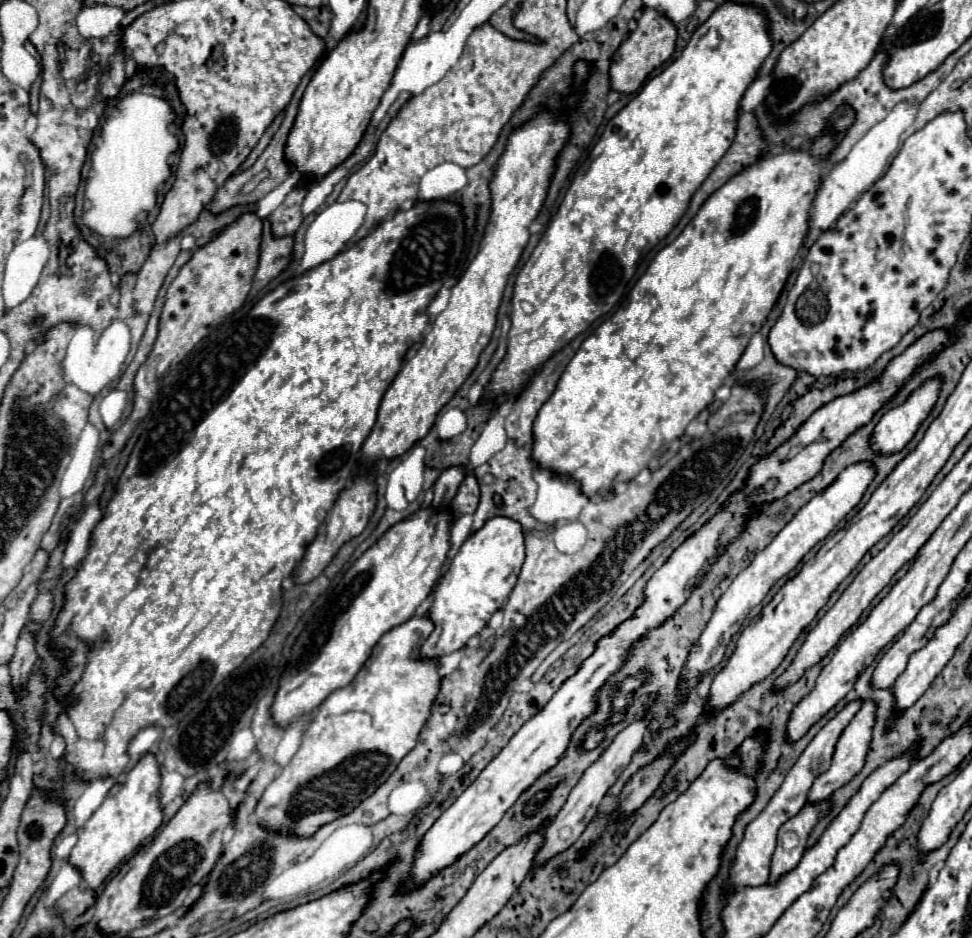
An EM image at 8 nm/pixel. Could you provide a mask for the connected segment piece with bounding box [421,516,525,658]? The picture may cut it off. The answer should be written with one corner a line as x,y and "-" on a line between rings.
493,516
491,520
487,520
487,524
483,524
483,528
479,528
479,532
473,532
463,542
463,546
459,548
459,552
451,560
449,570
443,574
439,586
435,588
435,602
429,608
429,618
433,620
435,630
431,632
431,636
421,646
421,656
441,658
443,654
449,654
449,652
455,652
455,650
463,648
471,636
479,634
481,628
487,626
493,612
499,610
503,606
503,602
507,600
507,596
511,594
511,588
515,586
517,576
521,572
523,560
525,560
523,528
517,520
511,520
511,518
505,518
505,516

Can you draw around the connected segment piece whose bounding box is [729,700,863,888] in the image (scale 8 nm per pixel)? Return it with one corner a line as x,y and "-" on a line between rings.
853,700
851,704
847,704
833,720
829,720
821,732
809,742
809,746
805,748
805,752
799,756
799,760
795,762
795,766
789,770
789,774
785,776
785,782
781,784
781,788
777,790
777,794
771,798
771,802
767,804
767,808
745,828
745,836
743,842
737,846
737,856
735,856
735,864
731,868
731,876
729,876
729,888
741,888
741,886
763,886
767,882
769,876
769,864
771,864
771,856
775,852
777,846
777,832
781,828
783,822
787,822
789,818
793,818
807,802
807,792
811,790
811,784
815,782
817,776
821,776
823,772
827,772
827,768
831,766
831,756
835,752
835,744
839,740
839,736
843,734
843,728
847,728
847,724
853,720
855,712
859,712
861,708
861,700

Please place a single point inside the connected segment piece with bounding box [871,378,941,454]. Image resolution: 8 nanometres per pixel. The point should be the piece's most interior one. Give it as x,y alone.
896,428

